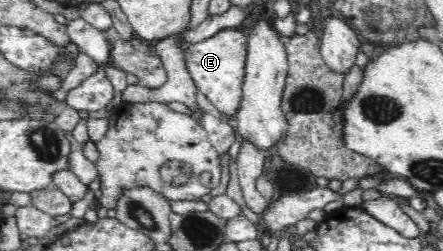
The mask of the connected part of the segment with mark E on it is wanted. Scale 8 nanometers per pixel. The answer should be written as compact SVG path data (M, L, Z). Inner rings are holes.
M234 27L220 29L204 40L194 41L184 51L185 65L198 90L215 106L225 120L236 115L241 101L246 56L246 36Z

